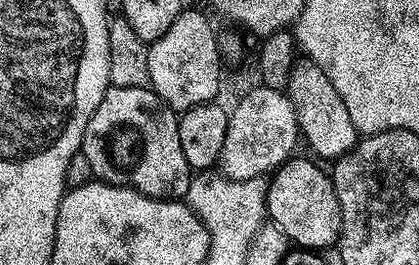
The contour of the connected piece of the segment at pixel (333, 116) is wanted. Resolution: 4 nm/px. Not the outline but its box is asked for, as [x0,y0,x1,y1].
[285,57,357,161]

